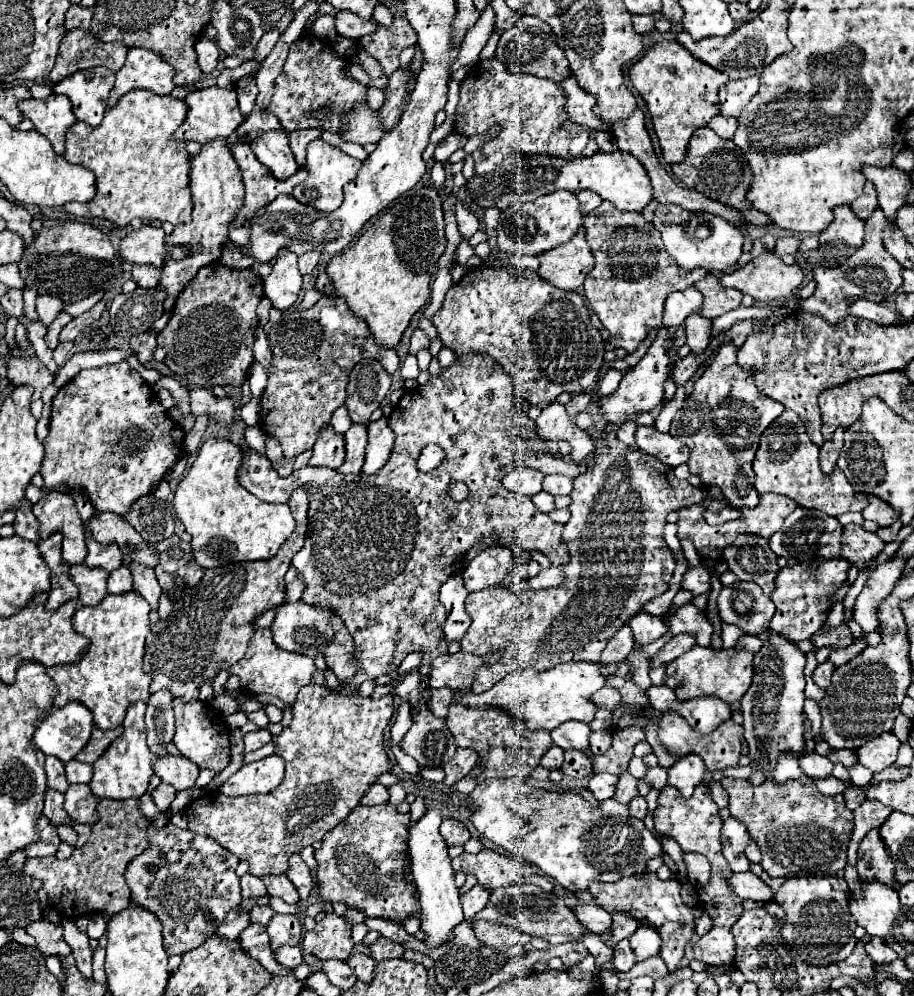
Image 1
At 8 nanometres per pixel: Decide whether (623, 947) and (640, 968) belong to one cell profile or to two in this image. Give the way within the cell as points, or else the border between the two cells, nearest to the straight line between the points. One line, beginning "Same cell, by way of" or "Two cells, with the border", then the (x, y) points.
Two cells, with the border (613, 958), (613, 966), (622, 973), (630, 971), (630, 969), (637, 962)

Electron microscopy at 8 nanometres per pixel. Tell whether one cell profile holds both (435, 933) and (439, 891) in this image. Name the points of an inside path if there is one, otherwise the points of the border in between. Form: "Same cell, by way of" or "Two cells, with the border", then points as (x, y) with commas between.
Same cell, by way of (432, 905)

